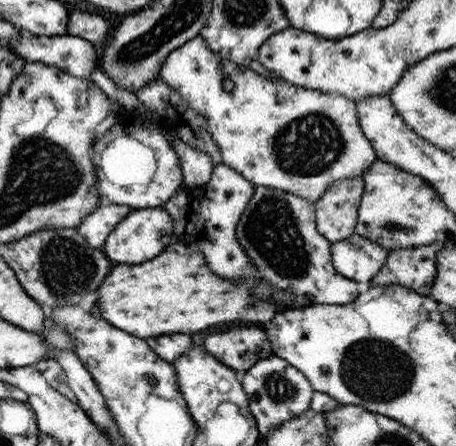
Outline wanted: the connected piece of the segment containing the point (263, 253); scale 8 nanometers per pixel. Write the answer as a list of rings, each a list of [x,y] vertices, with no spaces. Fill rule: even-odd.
[[[255,186],[234,233],[238,245],[256,267],[256,277],[260,275],[270,285],[294,293],[300,308],[315,304],[345,305],[358,296],[357,282],[340,275],[332,266],[331,242],[315,229],[314,206],[307,198]]]

